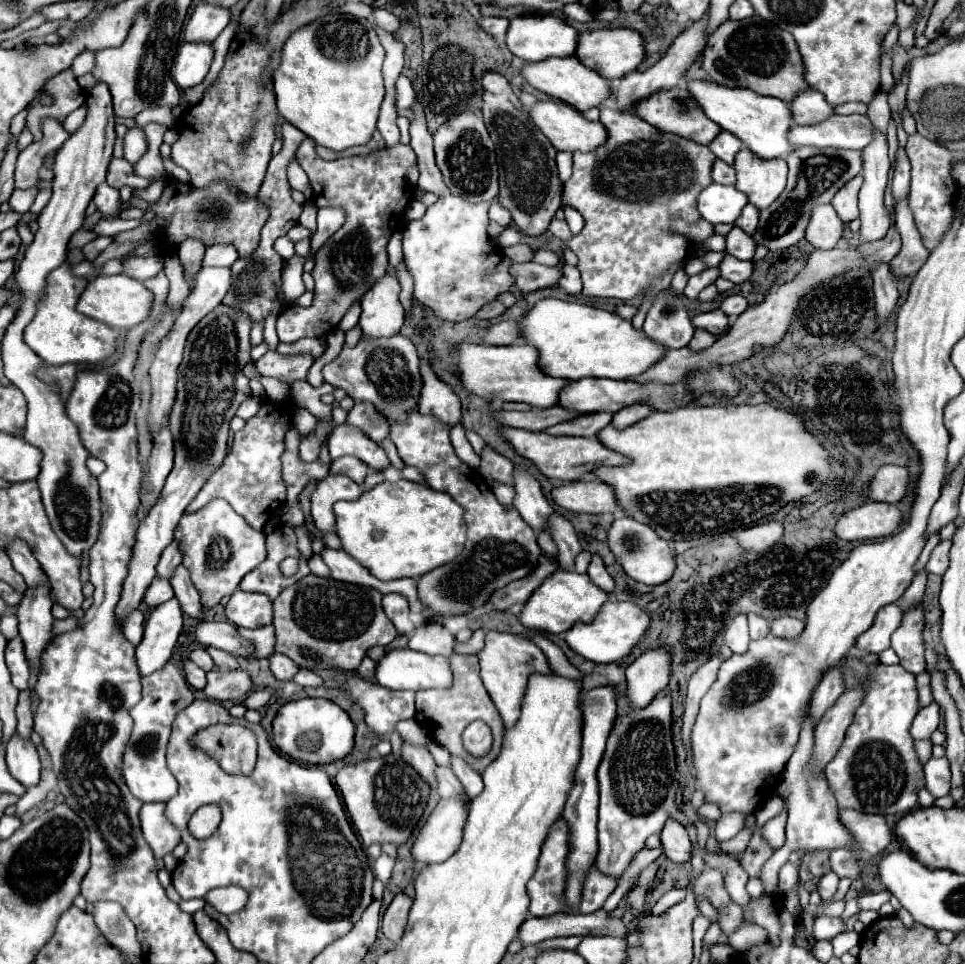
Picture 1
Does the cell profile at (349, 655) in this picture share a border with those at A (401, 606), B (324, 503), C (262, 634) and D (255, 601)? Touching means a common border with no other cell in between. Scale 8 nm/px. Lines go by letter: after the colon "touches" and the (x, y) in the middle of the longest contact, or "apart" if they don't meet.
A: touches (388, 616)
B: apart
C: touches (274, 637)
D: touches (272, 611)

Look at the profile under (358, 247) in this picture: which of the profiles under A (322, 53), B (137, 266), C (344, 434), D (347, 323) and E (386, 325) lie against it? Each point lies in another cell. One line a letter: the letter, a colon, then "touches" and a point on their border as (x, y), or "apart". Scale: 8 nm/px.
A: touches (312, 139)
B: apart
C: apart
D: touches (346, 312)
E: touches (372, 286)

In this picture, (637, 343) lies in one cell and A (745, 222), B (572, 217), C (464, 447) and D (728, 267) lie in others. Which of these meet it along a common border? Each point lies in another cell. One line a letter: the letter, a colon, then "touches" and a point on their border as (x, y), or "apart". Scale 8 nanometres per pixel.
A: apart
B: apart
C: apart
D: apart

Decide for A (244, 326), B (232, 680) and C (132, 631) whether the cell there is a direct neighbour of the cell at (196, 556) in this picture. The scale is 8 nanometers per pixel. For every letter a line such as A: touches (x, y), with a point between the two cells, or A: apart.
A: touches (175, 526)
B: apart
C: apart

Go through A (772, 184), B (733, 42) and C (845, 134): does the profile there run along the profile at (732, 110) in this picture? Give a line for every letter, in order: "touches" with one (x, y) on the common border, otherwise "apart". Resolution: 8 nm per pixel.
A: touches (760, 156)
B: touches (748, 89)
C: touches (787, 137)

